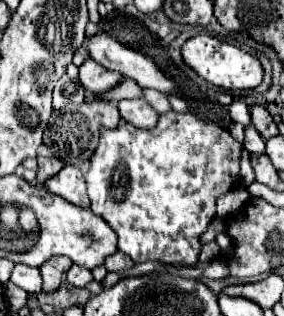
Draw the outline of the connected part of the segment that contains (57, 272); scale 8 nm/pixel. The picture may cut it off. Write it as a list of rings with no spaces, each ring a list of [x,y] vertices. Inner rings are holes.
[[[58,256],[58,258],[50,258],[46,264],[40,266],[40,274],[42,274],[42,290],[44,292],[54,292],[64,280],[66,280],[66,272],[72,266],[70,258],[66,256]]]

